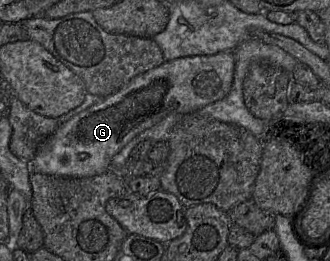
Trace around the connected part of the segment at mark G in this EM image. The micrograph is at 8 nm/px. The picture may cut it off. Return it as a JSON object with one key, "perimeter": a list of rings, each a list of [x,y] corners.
{"perimeter":[[[222,51],[215,55],[188,56],[165,61],[135,76],[115,93],[60,124],[56,131],[40,145],[30,162],[32,172],[68,177],[92,177],[105,173],[110,168],[112,158],[128,142],[158,124],[169,114],[193,113],[225,98],[232,87],[234,68],[233,51]]]}

